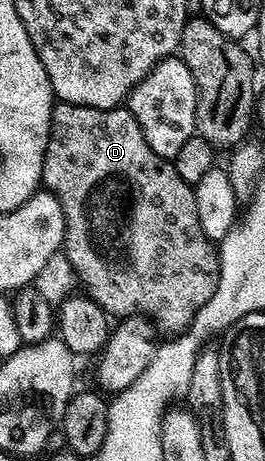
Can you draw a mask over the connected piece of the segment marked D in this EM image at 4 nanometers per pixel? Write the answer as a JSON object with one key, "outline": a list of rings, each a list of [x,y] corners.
{"outline":[[[59,101],[51,111],[51,138],[45,151],[43,160],[43,180],[46,192],[54,195],[61,203],[63,214],[65,215],[65,235],[63,236],[62,252],[66,253],[69,263],[75,268],[78,280],[83,283],[86,296],[92,301],[96,301],[112,318],[122,319],[135,314],[143,314],[150,317],[158,325],[160,330],[168,329],[168,334],[178,335],[197,315],[205,303],[213,295],[213,291],[219,282],[219,258],[212,244],[204,236],[197,219],[197,199],[192,186],[177,175],[174,160],[157,155],[149,143],[145,143],[145,135],[133,119],[133,115],[125,108],[98,109],[97,107],[85,107],[84,105],[74,105],[68,101]]]}

